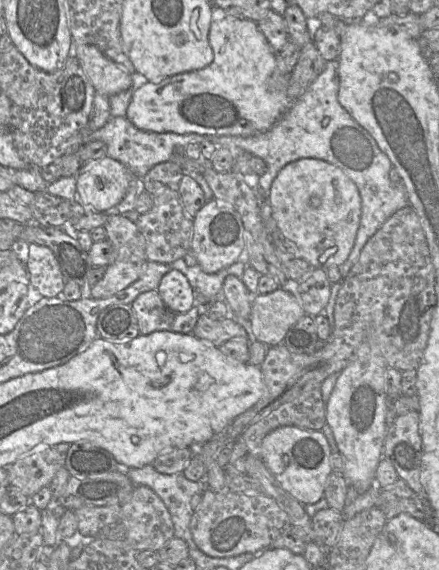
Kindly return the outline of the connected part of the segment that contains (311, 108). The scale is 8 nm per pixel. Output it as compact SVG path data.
M338 59L327 61L323 71L305 93L268 131L251 137L208 137L208 141L217 148L226 148L234 153L247 152L264 160L267 170L256 180L257 189L263 194L269 191L273 180L284 166L303 158L316 158L333 164L358 188L362 211L354 247L347 260L339 266L341 280L332 284L330 298L324 310L331 332L334 328L334 306L338 292L362 249L394 213L409 205L403 182L394 184L389 178L393 167L390 159L381 151L374 138L340 105L339 87Z

